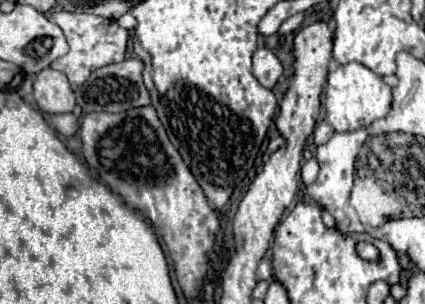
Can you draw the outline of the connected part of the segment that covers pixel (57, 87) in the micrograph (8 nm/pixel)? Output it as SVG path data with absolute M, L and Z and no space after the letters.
M44 68L34 78L34 100L38 108L46 114L72 112L76 106L76 96L68 84L66 74L58 70Z

